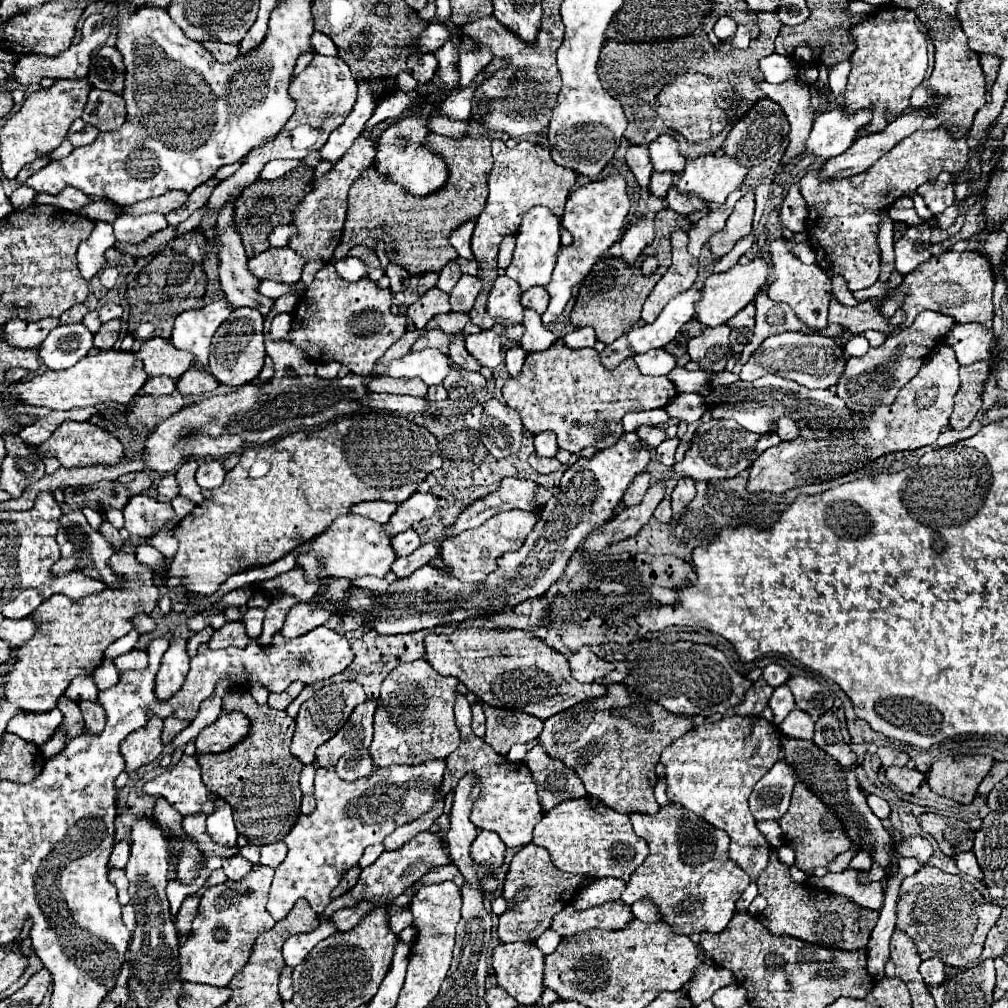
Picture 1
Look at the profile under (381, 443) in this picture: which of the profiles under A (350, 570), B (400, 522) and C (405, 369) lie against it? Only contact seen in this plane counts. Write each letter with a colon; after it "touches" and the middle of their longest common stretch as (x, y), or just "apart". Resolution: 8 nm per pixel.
A: touches (331, 523)
B: touches (408, 498)
C: apart

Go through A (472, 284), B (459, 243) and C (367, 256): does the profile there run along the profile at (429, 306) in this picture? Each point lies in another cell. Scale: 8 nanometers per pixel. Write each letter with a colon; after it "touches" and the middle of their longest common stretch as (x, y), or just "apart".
A: touches (449, 302)
B: apart
C: apart

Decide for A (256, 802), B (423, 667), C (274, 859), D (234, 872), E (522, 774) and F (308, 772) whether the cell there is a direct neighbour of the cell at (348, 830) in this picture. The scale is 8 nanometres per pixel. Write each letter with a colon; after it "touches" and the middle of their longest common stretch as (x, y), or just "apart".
A: touches (291, 827)
B: touches (410, 764)
C: touches (285, 855)
D: apart
E: touches (427, 809)
F: touches (313, 782)

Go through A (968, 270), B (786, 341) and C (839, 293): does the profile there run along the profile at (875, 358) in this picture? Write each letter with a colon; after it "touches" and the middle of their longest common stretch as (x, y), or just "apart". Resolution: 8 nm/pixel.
A: touches (926, 310)
B: touches (842, 372)
C: apart

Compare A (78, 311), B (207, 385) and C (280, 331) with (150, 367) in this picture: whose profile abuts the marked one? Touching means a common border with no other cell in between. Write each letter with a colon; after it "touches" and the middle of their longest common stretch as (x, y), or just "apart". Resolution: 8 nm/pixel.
A: apart
B: touches (184, 372)
C: apart

